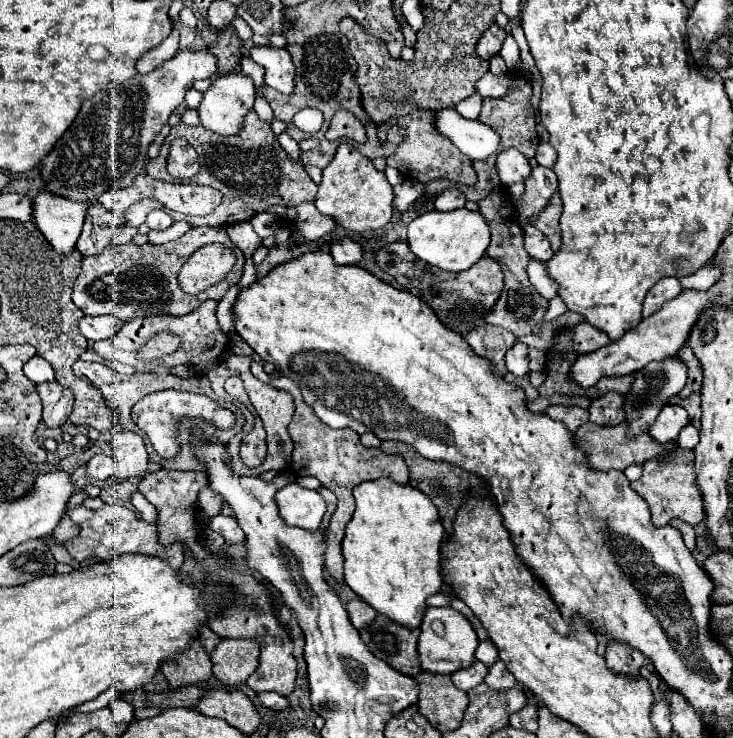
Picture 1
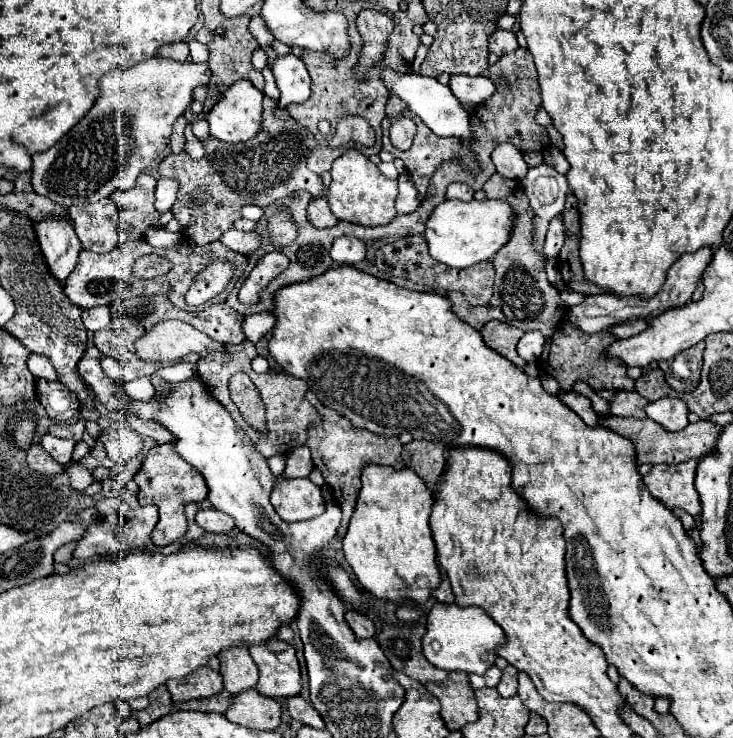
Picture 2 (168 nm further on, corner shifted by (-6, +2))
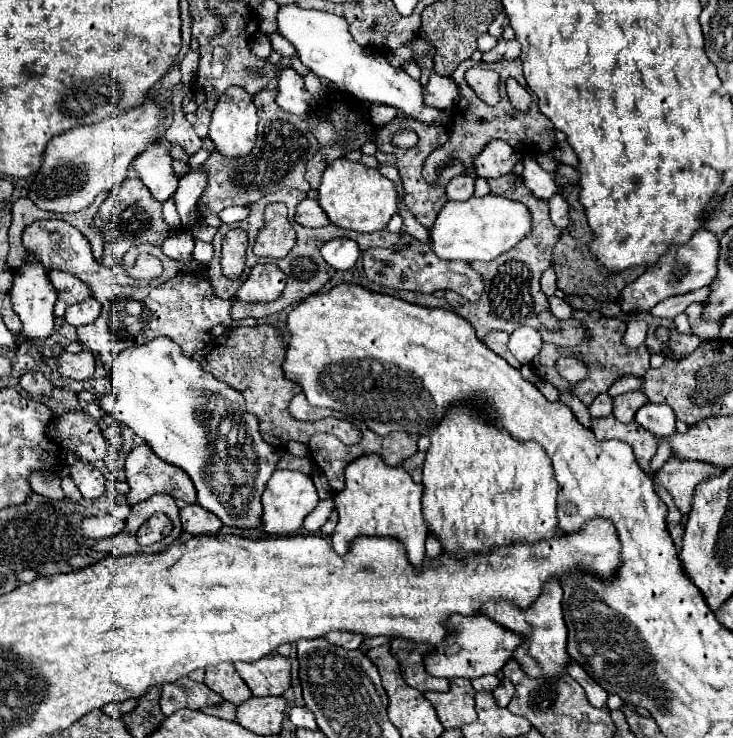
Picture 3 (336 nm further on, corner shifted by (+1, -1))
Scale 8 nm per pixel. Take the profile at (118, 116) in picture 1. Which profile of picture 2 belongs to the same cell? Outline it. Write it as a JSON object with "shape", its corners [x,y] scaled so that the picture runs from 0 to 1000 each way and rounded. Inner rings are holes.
{"shape":[[[228,79],[195,81],[173,95],[157,95],[141,103],[138,130],[130,144],[119,152],[119,157],[102,173],[97,173],[97,179],[89,182],[86,190],[78,192],[72,201],[45,211],[45,257],[89,282],[100,276],[132,274],[160,257],[179,257],[184,252],[187,238],[206,228],[206,222],[225,209],[239,163],[255,149],[263,136],[263,119],[282,114],[285,106],[288,98],[282,87],[244,87]]]}

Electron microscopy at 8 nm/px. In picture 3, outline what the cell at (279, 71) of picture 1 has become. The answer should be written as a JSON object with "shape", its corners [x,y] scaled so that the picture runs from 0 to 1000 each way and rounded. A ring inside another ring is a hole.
{"shape":[[[387,91],[379,99],[379,131],[377,140],[401,156],[417,156],[426,148],[428,131],[417,123],[412,104],[398,93]]]}

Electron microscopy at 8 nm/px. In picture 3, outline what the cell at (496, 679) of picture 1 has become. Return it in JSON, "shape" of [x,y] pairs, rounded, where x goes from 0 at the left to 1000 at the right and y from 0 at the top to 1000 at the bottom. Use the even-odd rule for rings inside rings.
{"shape":[[[688,917],[688,920],[682,923],[682,928],[671,936],[671,942],[677,944],[677,953],[679,953],[682,958],[690,958],[690,955],[696,953],[698,942],[701,942],[701,928]]]}

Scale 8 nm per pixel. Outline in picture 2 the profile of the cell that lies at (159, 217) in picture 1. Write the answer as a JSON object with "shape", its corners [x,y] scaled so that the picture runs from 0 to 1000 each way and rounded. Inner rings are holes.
{"shape":[[[214,244],[214,274],[211,274],[211,282],[222,290],[228,285],[233,285],[236,274],[241,271],[241,244]]]}

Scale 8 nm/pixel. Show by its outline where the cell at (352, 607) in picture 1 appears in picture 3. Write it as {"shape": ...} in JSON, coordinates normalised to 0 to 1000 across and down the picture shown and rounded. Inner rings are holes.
{"shape":[[[450,855],[445,860],[445,866],[461,877],[469,877],[469,879],[488,879],[497,869],[497,860],[486,860],[477,855]]]}

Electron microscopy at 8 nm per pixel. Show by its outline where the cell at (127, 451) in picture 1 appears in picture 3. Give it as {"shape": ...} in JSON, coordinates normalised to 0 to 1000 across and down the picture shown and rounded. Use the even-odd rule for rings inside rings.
{"shape":[[[93,557],[87,565],[79,568],[76,579],[82,587],[85,603],[90,608],[104,611],[112,625],[128,627],[134,622],[142,622],[145,603],[147,603],[145,592],[139,589],[134,573],[120,560]]]}

